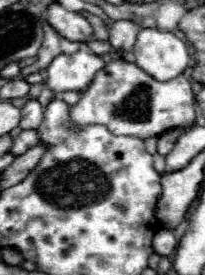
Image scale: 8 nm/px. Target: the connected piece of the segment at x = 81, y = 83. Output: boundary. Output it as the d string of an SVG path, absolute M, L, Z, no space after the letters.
M80 50L74 54L60 54L48 66L48 86L56 94L66 90L82 92L100 68L104 68L104 60L92 52Z

